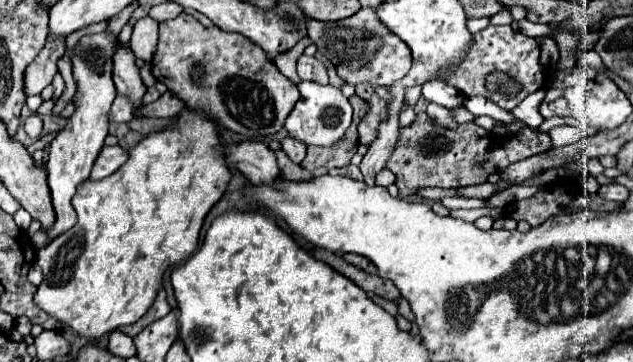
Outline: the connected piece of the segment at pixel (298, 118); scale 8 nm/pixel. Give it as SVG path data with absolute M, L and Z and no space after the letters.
M300 82L298 84L300 90L300 100L296 102L294 110L290 112L290 116L286 118L286 130L290 132L292 138L304 142L306 146L314 144L314 146L332 146L336 144L344 132L348 130L348 126L352 124L352 106L348 102L348 98L340 92L340 88L334 88L332 84L314 84L314 82Z

